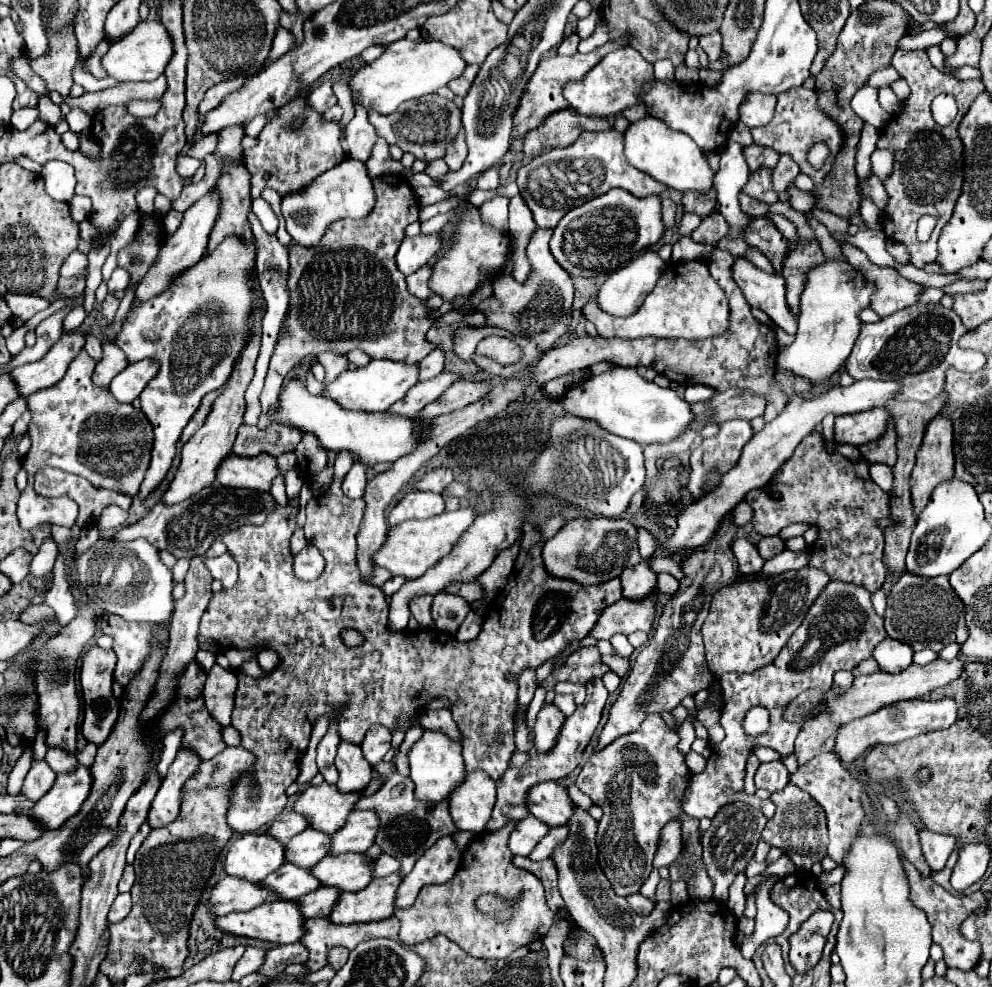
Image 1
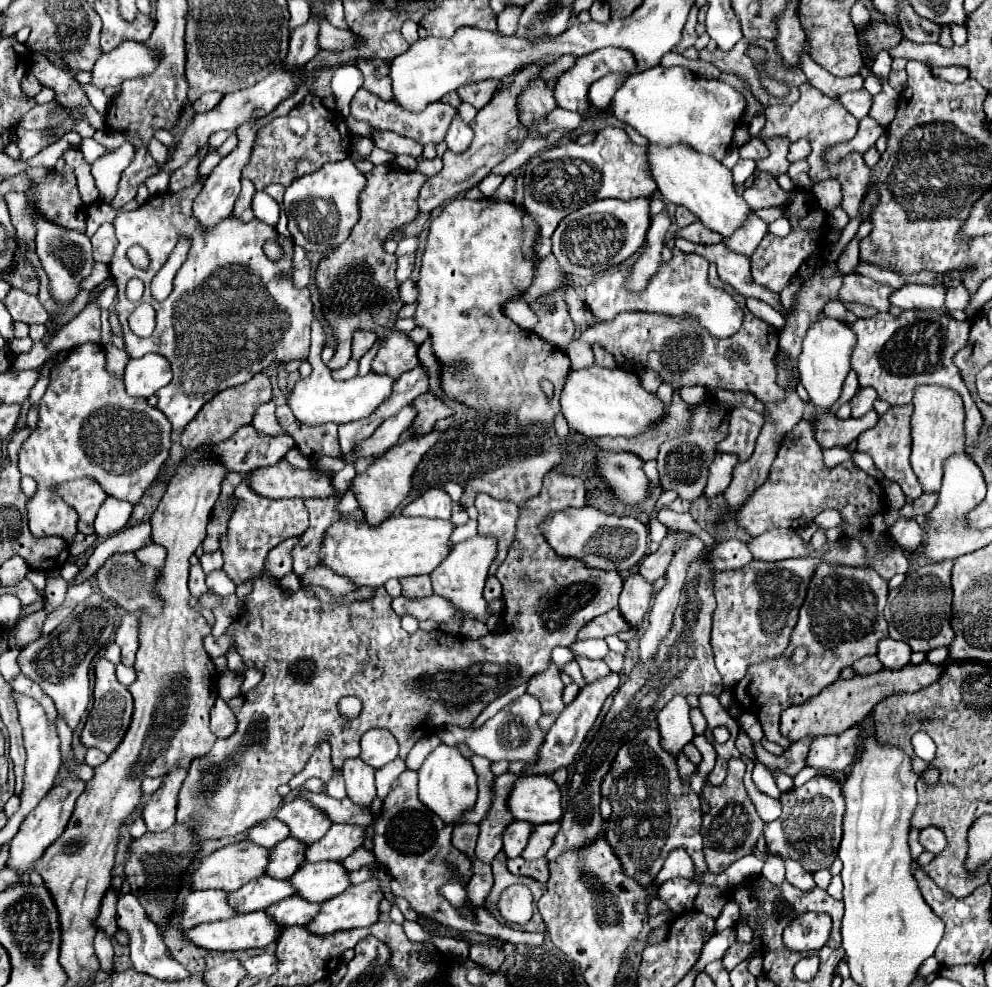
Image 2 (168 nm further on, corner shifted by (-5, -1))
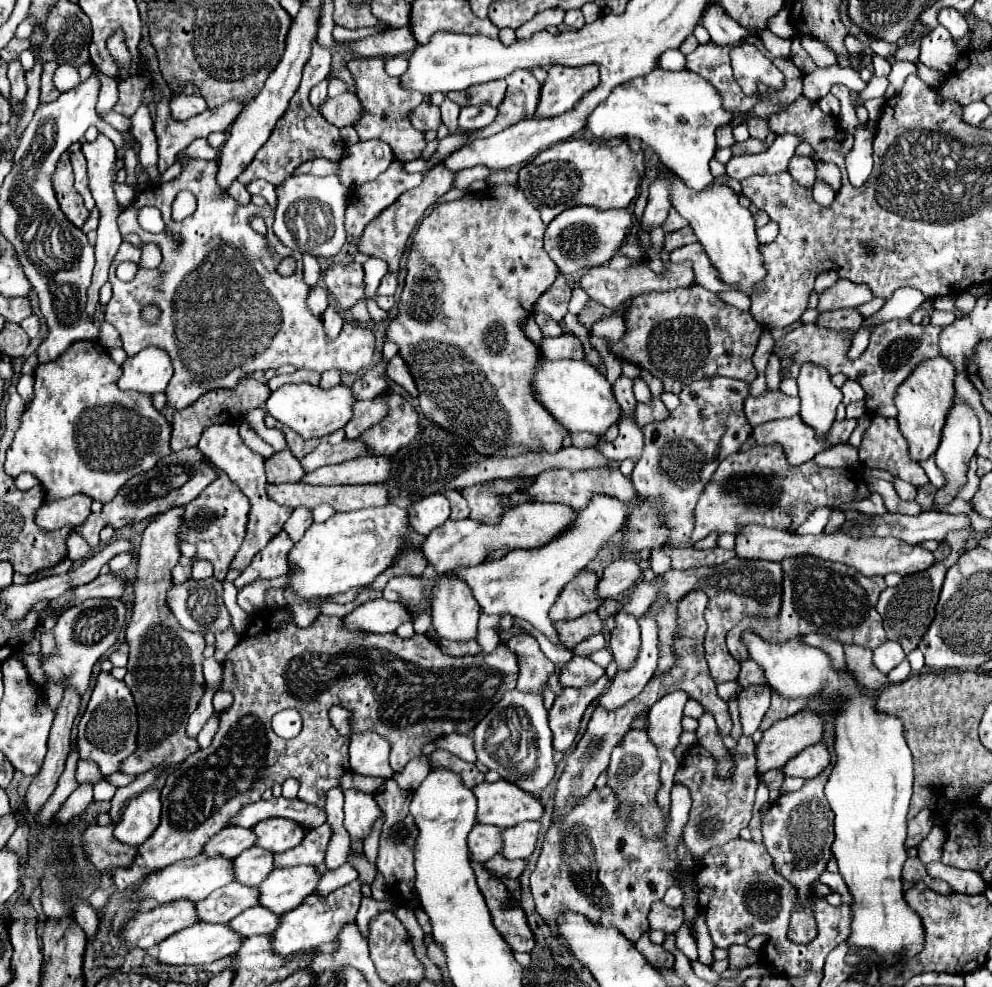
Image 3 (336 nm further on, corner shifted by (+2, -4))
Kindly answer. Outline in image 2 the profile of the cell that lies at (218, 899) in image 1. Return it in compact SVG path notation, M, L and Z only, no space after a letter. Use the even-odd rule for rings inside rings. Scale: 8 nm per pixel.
M203 890L203 892L191 892L181 908L181 928L193 928L203 922L215 922L215 920L227 920L235 916L235 908L227 904L227 892L219 890Z

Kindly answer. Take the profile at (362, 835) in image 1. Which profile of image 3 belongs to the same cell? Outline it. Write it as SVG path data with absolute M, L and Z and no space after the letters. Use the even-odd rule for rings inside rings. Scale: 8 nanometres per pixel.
M324 823L318 829L308 831L304 841L284 853L276 855L278 867L294 867L296 865L320 865L324 863L328 843L332 839L332 827Z

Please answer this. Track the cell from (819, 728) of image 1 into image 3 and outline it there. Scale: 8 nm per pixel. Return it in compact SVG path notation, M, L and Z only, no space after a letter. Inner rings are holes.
M780 767L780 769L772 769L772 771L766 771L766 773L762 775L762 781L768 785L768 789L778 791L778 789L780 789L780 785L782 785L782 781L784 781L782 767Z

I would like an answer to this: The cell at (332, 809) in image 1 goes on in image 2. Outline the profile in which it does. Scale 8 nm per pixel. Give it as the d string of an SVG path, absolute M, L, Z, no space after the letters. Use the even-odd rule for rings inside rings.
M301 798L285 802L275 816L283 824L287 824L291 838L301 840L305 844L317 842L331 826L329 818L323 812L319 812L307 800Z

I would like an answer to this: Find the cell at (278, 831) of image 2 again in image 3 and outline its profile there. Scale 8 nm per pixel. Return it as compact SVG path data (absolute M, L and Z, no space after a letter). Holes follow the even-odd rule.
M226 827L224 831L220 831L220 835L216 835L216 839L210 839L210 843L206 843L204 853L206 855L228 855L228 859L238 857L242 851L254 847L258 841L256 833L252 829L244 829L244 827Z

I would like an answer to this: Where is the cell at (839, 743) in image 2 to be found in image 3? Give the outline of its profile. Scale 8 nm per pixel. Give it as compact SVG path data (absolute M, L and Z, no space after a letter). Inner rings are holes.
M820 741L820 743L814 743L814 745L810 745L810 747L806 747L806 749L800 751L794 759L790 759L790 761L784 765L784 775L810 779L810 777L820 775L828 765L830 765L830 751L828 751L828 747Z

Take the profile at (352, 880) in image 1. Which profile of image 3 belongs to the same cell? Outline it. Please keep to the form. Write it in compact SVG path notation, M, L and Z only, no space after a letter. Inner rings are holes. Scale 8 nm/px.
M312 865L304 867L286 867L286 869L276 869L264 883L260 883L260 905L268 907L274 913L288 913L308 895L316 891L316 885L320 881L320 873Z

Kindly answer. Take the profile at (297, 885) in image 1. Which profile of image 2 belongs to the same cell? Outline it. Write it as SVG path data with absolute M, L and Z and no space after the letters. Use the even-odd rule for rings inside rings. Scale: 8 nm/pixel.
M259 876L259 880L247 882L243 888L227 894L227 904L233 904L233 908L239 914L265 910L271 904L291 896L295 888L289 884L289 880L275 880L269 876Z

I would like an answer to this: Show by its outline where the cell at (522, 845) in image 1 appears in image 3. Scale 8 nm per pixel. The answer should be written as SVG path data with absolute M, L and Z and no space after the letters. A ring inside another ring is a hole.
M476 823L468 835L468 849L470 849L472 859L482 861L482 863L490 861L494 855L500 855L504 849L500 827Z

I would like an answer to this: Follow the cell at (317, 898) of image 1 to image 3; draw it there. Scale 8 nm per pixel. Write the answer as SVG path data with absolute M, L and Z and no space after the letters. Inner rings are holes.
M256 905L248 911L242 911L236 919L232 919L230 927L234 931L238 931L242 937L252 937L252 935L270 935L276 931L276 927L280 925L282 917L274 915L272 911L268 911L262 905Z

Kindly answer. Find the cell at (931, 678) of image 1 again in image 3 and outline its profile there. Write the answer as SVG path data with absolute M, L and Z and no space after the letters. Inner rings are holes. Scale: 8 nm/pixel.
M802 709L792 717L776 721L768 731L764 731L760 745L756 747L756 769L766 773L768 769L778 769L798 755L804 747L822 741L824 719L816 709Z

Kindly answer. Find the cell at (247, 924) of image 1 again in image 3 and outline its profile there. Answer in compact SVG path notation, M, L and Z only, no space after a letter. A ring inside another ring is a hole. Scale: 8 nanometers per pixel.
M196 923L184 931L178 931L176 935L170 935L168 939L164 939L164 943L160 943L154 951L154 957L160 963L168 963L168 965L202 965L202 963L212 963L220 957L228 957L234 955L240 949L240 943L244 941L244 937L236 935L236 931L232 931L230 925L214 925L214 923Z

